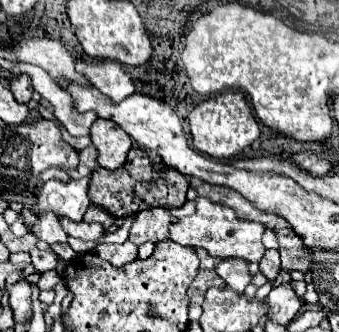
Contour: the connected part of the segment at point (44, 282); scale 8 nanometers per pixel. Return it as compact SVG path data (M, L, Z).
M56 270L47 271L40 277L37 287L43 290L53 290L56 284L60 281L60 276Z

